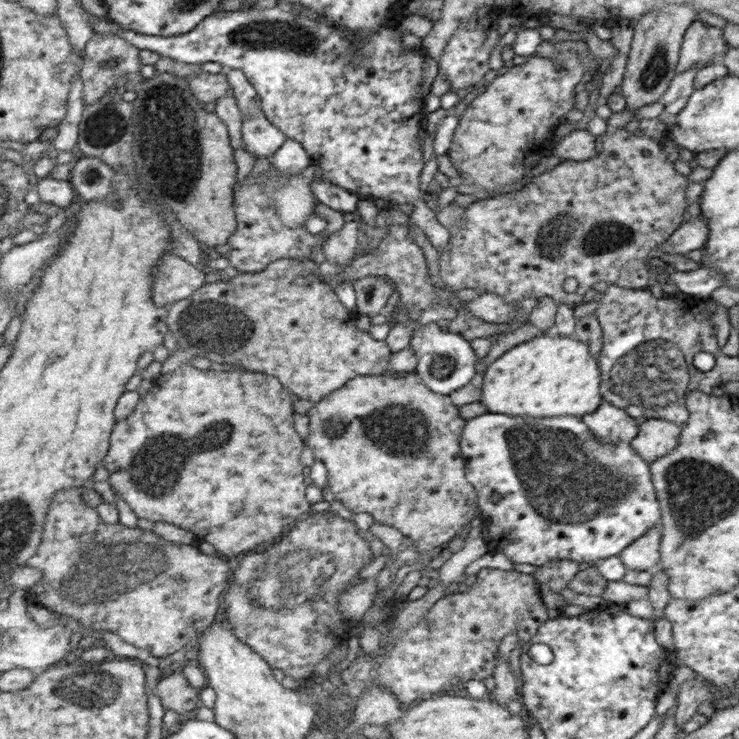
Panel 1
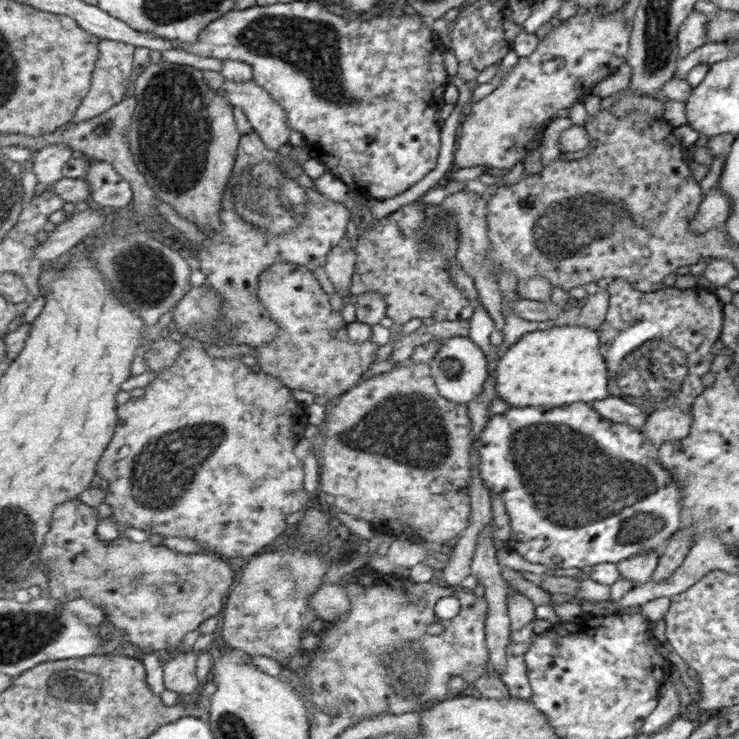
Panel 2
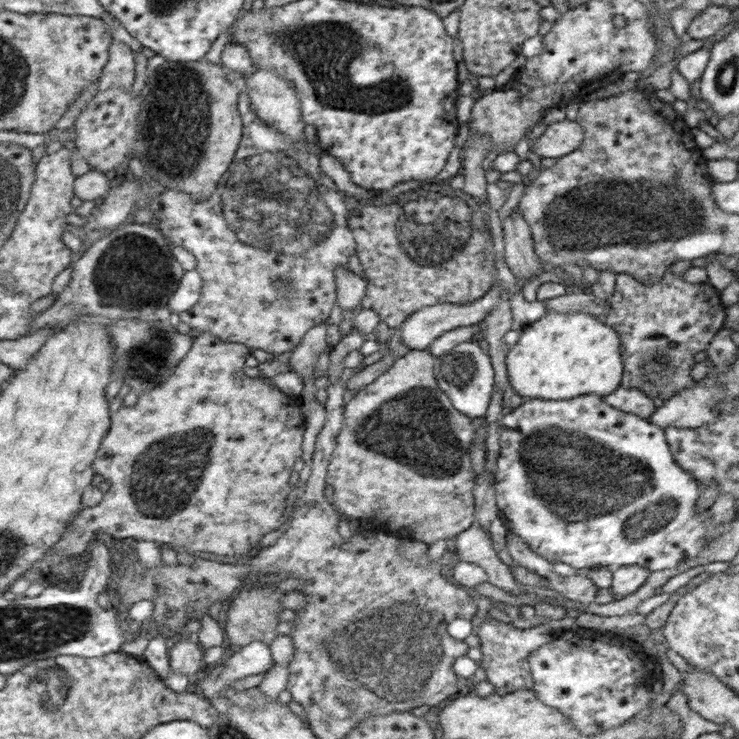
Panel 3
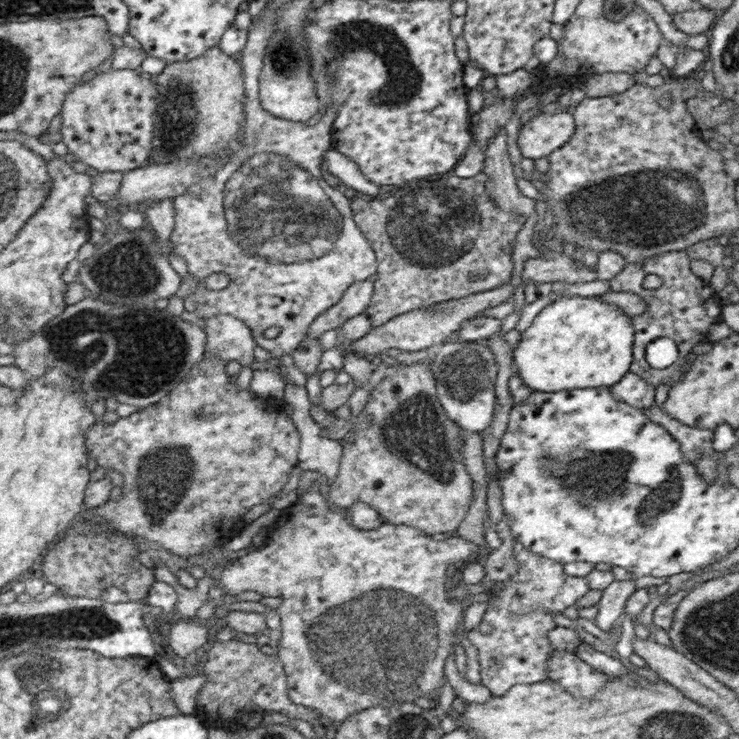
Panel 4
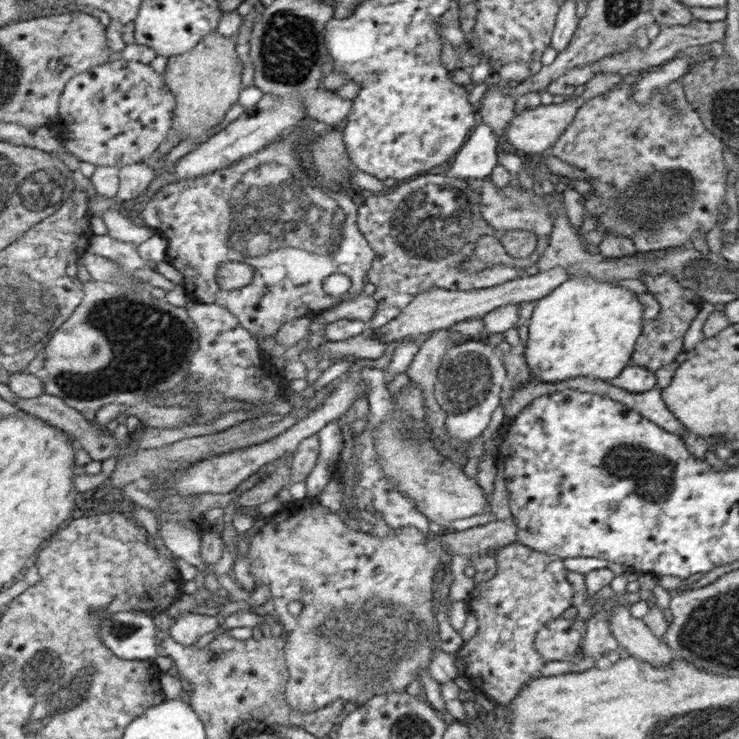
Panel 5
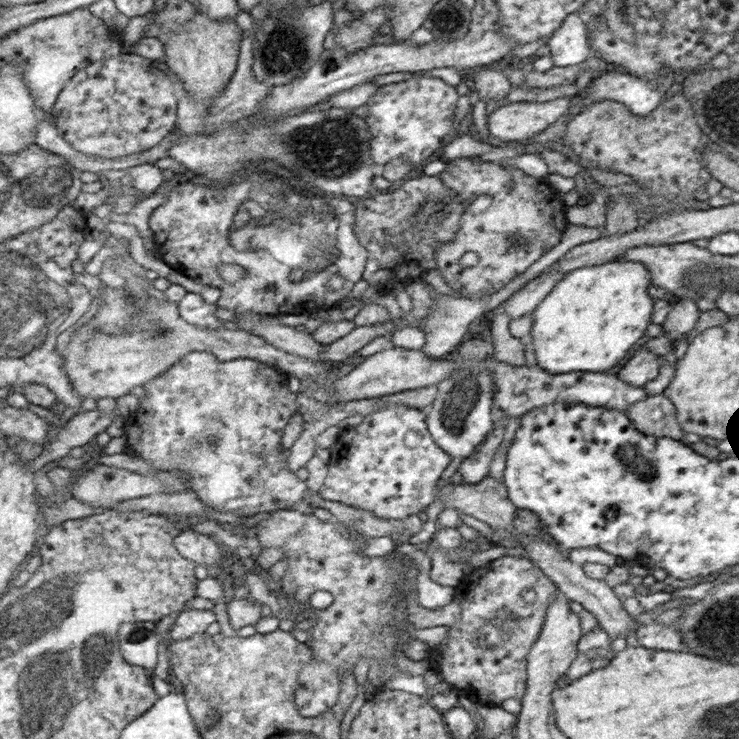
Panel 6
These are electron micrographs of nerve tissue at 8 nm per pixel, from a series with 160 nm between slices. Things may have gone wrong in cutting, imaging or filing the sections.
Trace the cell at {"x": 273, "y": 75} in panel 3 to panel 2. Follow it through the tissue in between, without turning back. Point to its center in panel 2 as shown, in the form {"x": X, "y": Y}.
{"x": 267, "y": 117}

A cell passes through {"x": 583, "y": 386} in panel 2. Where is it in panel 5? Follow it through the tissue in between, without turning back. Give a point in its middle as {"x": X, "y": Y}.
{"x": 584, "y": 328}

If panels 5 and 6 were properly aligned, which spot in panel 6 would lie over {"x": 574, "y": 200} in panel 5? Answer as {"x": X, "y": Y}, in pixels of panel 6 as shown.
{"x": 574, "y": 200}

